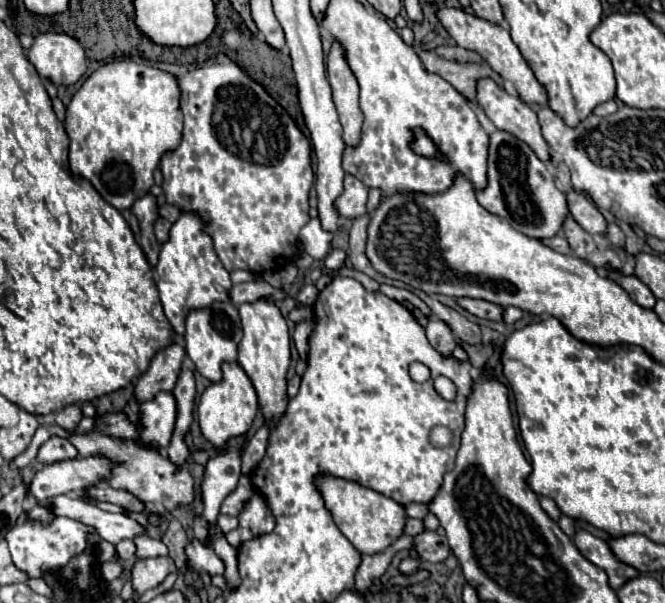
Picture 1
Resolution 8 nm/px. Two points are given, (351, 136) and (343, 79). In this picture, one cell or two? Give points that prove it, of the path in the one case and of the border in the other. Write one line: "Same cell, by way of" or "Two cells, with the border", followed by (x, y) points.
Same cell, by way of (347, 107)

